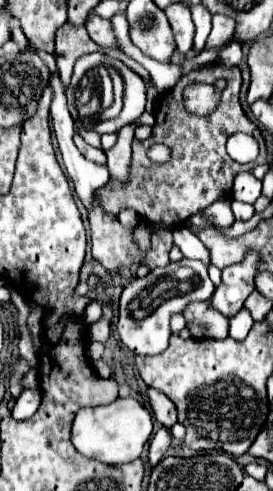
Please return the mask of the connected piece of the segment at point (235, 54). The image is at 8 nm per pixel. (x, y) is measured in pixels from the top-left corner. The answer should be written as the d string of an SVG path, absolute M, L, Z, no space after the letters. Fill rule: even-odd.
M231 43L227 49L223 49L221 51L221 55L219 55L219 63L223 65L223 67L235 67L239 61L241 61L241 57L243 57L243 53L241 53L241 45L239 43Z

